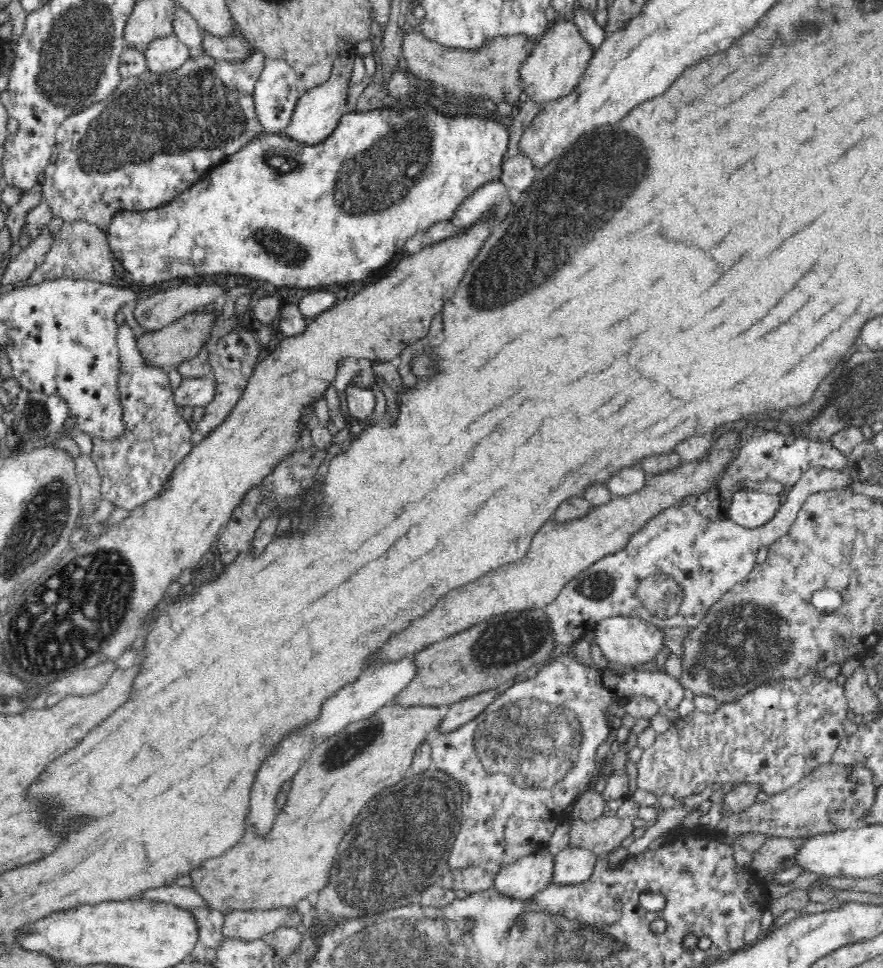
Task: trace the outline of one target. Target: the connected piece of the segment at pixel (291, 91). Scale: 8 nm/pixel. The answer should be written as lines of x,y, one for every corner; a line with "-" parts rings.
282,57
269,58
256,84
256,109
264,129
280,134
298,97
297,78
292,65

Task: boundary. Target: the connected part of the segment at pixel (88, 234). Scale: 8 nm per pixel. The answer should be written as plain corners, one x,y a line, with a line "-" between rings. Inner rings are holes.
82,218
65,222
56,233
56,238
52,242
52,248
50,248
44,264
39,266
35,270
35,274
32,274
27,281
29,284
36,284
62,277
107,284
112,284
114,280
118,279
116,255
112,252
105,229

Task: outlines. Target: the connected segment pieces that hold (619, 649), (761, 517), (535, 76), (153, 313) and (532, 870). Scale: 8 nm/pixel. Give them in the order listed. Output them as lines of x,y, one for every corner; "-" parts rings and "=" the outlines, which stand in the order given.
628,615
606,616
592,626
593,638
610,664
631,667
654,658
663,647
662,630
643,619
=
740,488
732,493
726,516
748,528
762,526
779,509
778,495
=
574,18
558,19
546,30
537,42
532,56
524,62
523,75
526,81
524,96
546,102
568,94
584,76
597,48
584,35
=
202,284
199,286
180,286
166,291
160,291
154,295
140,299
134,306
134,322
145,330
146,333
156,332
165,326
168,326
171,322
176,319
189,314
196,308
196,306
204,306
206,304
215,302
220,298
223,298
225,293
224,289
216,285
=
544,845
497,870
491,880
491,890
506,900
530,898
549,884
553,864
554,856

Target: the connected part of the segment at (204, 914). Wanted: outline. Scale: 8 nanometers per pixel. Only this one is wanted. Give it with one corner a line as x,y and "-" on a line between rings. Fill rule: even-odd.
190,906
185,910
193,918
197,940
203,942
207,948
217,951
225,940
221,935
223,915
216,910
202,908
202,906

